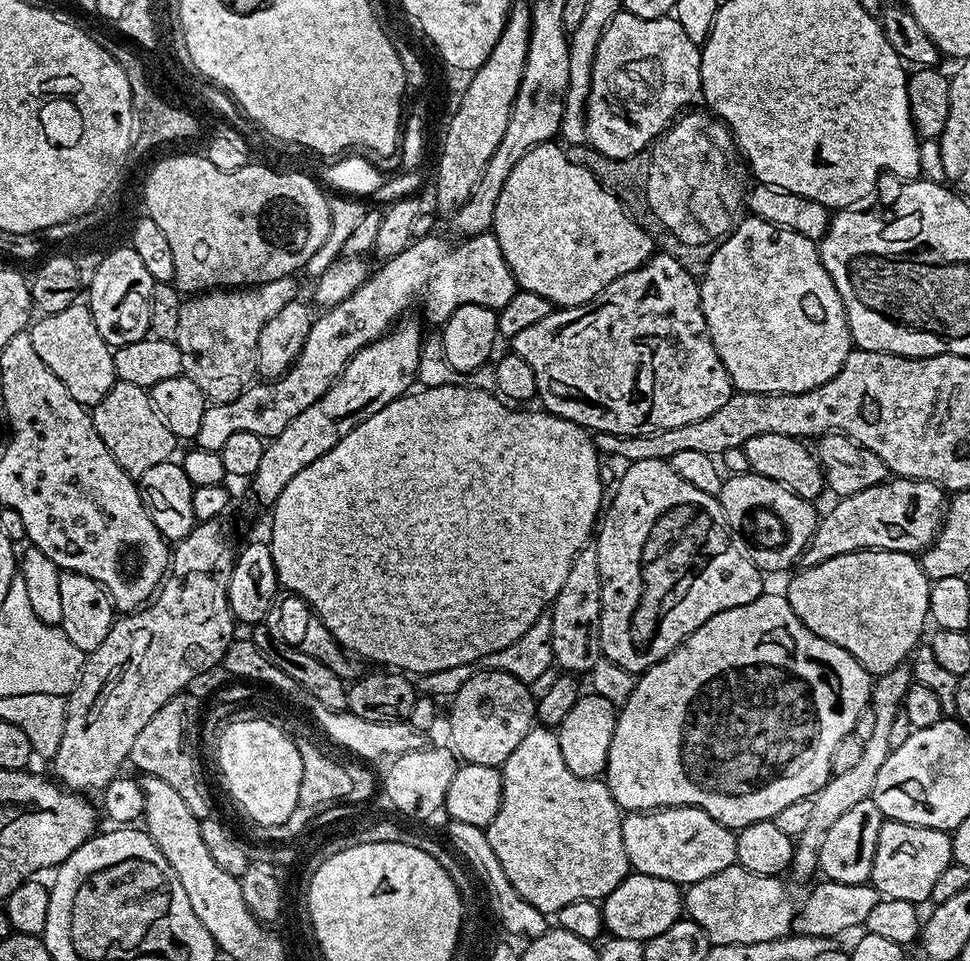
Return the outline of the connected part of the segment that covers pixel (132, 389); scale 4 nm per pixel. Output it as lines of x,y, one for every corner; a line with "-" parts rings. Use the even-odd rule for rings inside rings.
116,381
116,385
102,398
102,402
91,405
94,430
98,430
98,438
106,442
106,450
122,466
127,476
138,478
150,470
150,466
158,466
162,462
172,460
172,451
178,447
176,435
166,426
166,422
158,414
152,404
149,389
134,386
134,382

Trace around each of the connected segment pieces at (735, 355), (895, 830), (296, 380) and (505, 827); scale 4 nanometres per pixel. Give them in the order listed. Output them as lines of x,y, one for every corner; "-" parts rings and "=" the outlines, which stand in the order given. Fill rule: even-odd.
749,215
747,219
741,219
736,227
715,245
715,248
717,247
716,253
708,260
708,269
704,272
704,280
702,276
699,281
700,305
702,306
702,314
706,318
706,326
712,339
712,345
722,366
726,366
735,391
794,394
795,392
814,390
818,386
822,386
822,382
830,382
830,378
834,378
834,374
838,374
838,370
842,370
848,353
853,351
854,345
852,335
848,332
848,315
844,312
844,303
830,278
830,274
824,269
823,262
820,261
817,241
804,237
793,229
771,224
770,221
763,220
758,216
=
885,819
878,830
878,846
874,850
870,883
880,891
881,897
920,906
923,900
931,901
934,882
950,863
953,863
952,838
945,829
=
491,231
479,232
476,236
466,236
457,239
457,244
447,244
439,234
421,236
413,239
408,248
402,250
396,257
385,259
380,264
381,268
371,273
368,279
362,282
360,288
346,298
346,302
338,302
338,306
321,311
315,317
310,326
310,334
306,338
306,346
298,354
298,358
292,363
291,368
283,376
269,379
267,382
253,383
234,402
225,404
214,404
205,407
202,418
202,427
196,435
197,447
219,452
222,446
226,446
226,438
239,432
258,434
265,438
278,435
306,406
314,406
326,390
335,380
340,379
342,370
358,350
365,348
370,342
374,342
379,336
384,335
402,314
420,295
424,292
424,312
436,323
436,326
443,325
444,321
458,310
458,306
467,304
481,304
487,308
499,310
510,302
510,298
517,292
516,280
512,276
510,266
506,266
506,258
502,258
502,250
498,246
495,236
=
533,726
526,734
526,738
522,738
522,742
518,742
514,754
510,754
510,758
506,758
506,762
502,765
502,771
504,774
502,806
498,810
494,822
488,824
486,833
490,846
497,854
502,868
506,870
506,875
508,875
514,889
526,902
542,913
555,914
562,910
562,906
570,906
570,902
578,902
579,900
603,901
604,897
610,895
629,876
628,855
626,854
626,846
622,842
622,809
616,804
615,798
612,797
612,791
608,789
607,783
603,779
587,780
578,774
574,774
574,770
570,770
570,766
566,766
566,758
562,758
559,735
551,727

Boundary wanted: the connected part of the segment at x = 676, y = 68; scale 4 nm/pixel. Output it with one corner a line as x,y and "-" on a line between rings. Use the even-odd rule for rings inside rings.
623,10
617,12
616,17
610,22
610,26
605,28
602,38
596,47
596,57
592,63
592,91
596,97
594,104
599,108
587,113
586,123
588,126
588,134
586,137
587,143
598,149
602,154
606,154
610,159
617,162
625,162
631,156
636,156
640,151
647,149
649,145
655,141
656,137
661,135
689,107
688,103
692,99
701,95
700,90
700,48
694,42
690,42
690,38
686,38
686,30
682,30
682,26
675,18
663,16
657,20
647,20
646,18
638,18
634,14

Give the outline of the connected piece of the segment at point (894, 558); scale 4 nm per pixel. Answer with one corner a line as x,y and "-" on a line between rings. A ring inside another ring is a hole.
851,552
818,566
800,568
788,584
788,604
816,636
846,650
873,677
901,667
921,643
924,623
929,623
930,579
921,561
911,552

